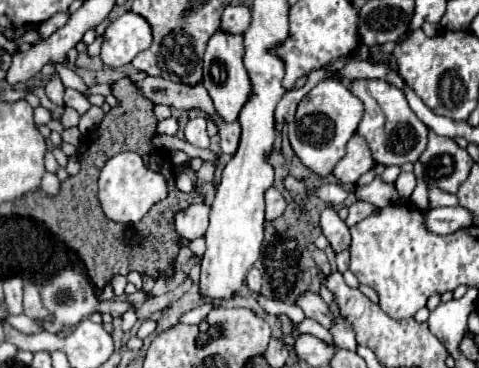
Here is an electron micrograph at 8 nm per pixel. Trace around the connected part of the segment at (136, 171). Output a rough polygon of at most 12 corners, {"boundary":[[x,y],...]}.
{"boundary":[[136,152],[106,161],[98,199],[112,221],[140,221],[164,201],[164,176]]}

